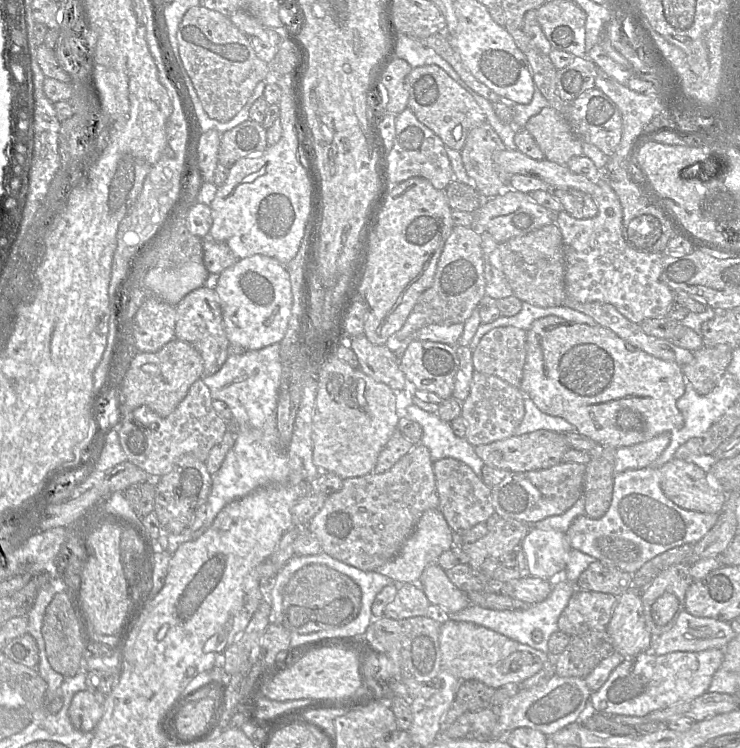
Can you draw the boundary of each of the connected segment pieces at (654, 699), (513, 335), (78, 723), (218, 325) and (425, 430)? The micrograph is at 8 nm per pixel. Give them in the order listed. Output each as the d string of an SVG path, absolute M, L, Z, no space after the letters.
M716 648L665 655L640 653L626 658L611 672L603 686L591 693L591 709L602 714L642 717L676 703L692 700L707 692L723 660L723 649Z
M501 326L488 331L472 351L475 372L498 377L520 388L526 361L527 332L515 326Z
M89 690L77 692L68 710L73 727L81 732L93 731L104 713L106 696Z
M202 286L188 293L176 306L175 338L188 342L203 359L203 376L215 374L228 357L227 338L222 309L215 289Z
M410 404L401 414L418 422L422 427L420 443L429 449L432 462L442 458L454 458L468 465L481 478L483 461L475 452L475 447L465 438L458 437L452 431L449 422L442 420L436 413L431 413Z

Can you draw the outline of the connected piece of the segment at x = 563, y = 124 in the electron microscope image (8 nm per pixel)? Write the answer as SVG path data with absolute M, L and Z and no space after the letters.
M558 105L543 108L529 118L524 127L534 138L545 159L560 165L583 155L582 142L576 137Z

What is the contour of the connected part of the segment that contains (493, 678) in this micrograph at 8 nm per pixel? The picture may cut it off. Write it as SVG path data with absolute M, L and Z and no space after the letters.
M451 619L440 625L439 648L442 669L460 681L474 679L494 689L508 683L519 684L539 672L550 658L556 660L549 653L534 649L483 626Z

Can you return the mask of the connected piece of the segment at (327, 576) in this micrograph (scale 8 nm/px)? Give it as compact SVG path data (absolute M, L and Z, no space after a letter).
M322 552L310 556L294 556L289 564L278 572L275 579L266 584L266 599L271 603L269 624L282 625L291 633L312 634L341 628L357 618L361 609L360 587L340 568L355 576L382 579L375 571L362 573L362 570L347 565Z

